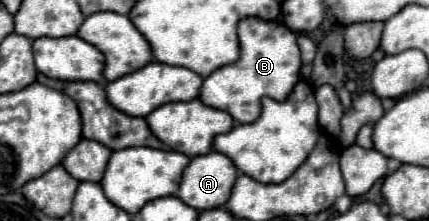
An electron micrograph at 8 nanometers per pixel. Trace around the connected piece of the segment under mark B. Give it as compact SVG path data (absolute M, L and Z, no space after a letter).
M242 18L238 22L240 34L240 58L234 64L226 64L204 78L200 88L200 100L206 106L228 112L236 122L254 122L260 114L260 98L270 96L278 102L286 100L294 84L300 80L300 50L296 34L290 32L280 20Z

